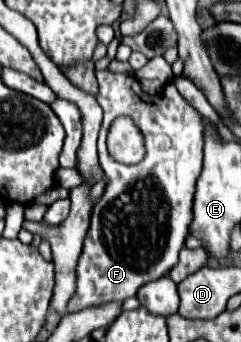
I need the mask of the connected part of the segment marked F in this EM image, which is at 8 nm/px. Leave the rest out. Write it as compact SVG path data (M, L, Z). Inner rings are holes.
M96 70L98 94L96 100L104 110L104 120L98 136L98 156L100 166L108 178L108 186L98 204L94 204L92 220L88 234L84 238L84 248L76 266L76 292L70 298L68 312L78 312L88 306L106 304L112 300L126 300L136 296L138 288L166 276L176 260L178 252L184 248L186 236L190 234L188 224L192 222L192 200L196 190L196 180L202 170L202 146L204 146L204 124L202 116L182 98L176 86L166 86L160 94L146 94L140 88L140 82L130 74ZM118 116L130 116L136 128L142 132L146 140L146 156L138 164L122 164L114 160L108 152L106 138L112 122Z

